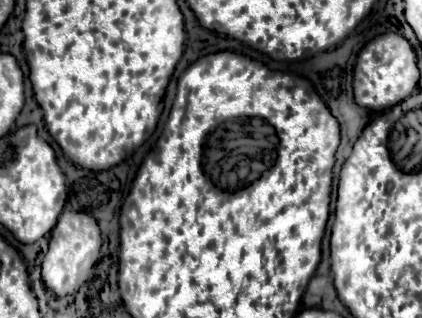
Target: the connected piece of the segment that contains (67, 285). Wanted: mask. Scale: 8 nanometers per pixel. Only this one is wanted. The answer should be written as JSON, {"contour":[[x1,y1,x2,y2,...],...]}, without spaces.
{"contour":[[64,210,60,214,58,224,52,230,50,236,50,248,48,254,42,262,42,280,44,284,56,294,56,296,66,296,72,294,76,288,80,288,84,282,92,278,92,266,98,260,102,246,100,238,100,228,92,216,86,212,74,212,74,210]]}

